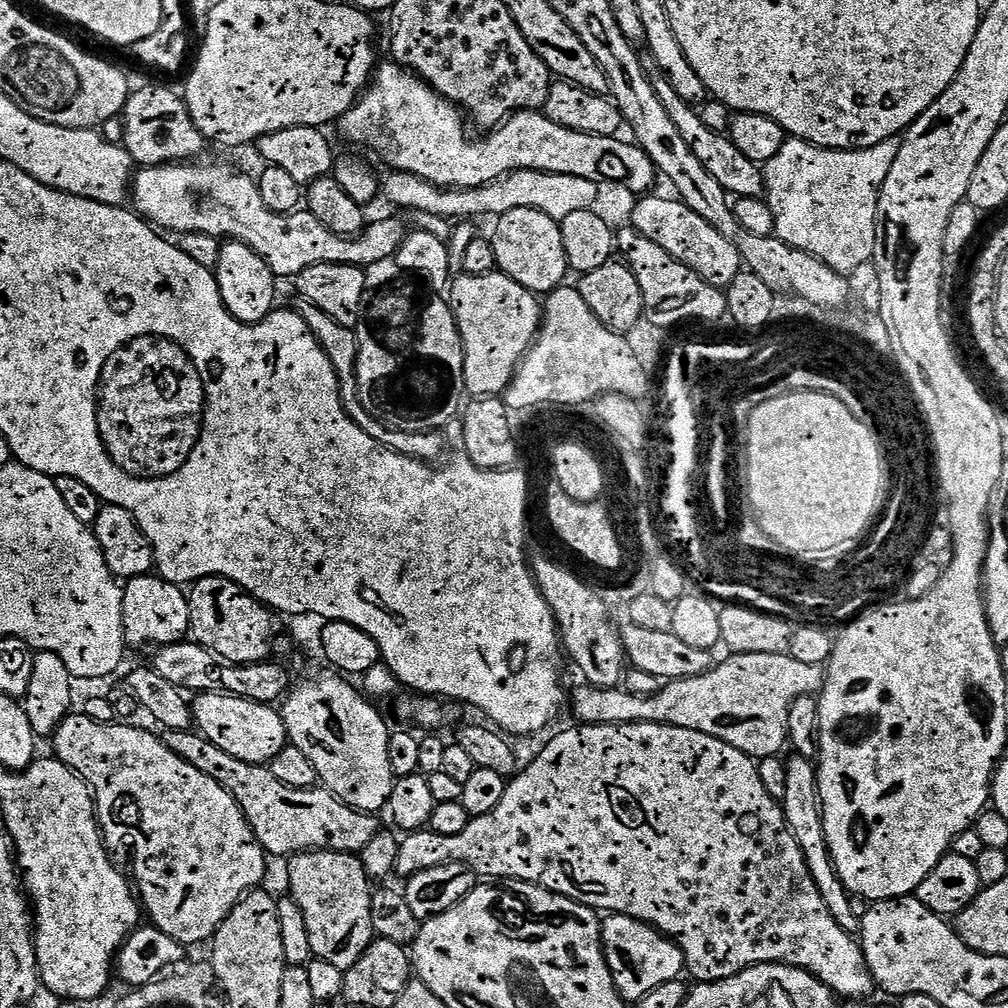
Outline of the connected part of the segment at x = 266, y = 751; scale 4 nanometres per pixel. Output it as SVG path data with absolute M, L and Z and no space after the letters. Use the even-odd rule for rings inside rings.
M206 692L195 697L192 715L195 727L214 746L247 764L271 765L272 759L290 742L283 715L271 704L250 702L224 692Z

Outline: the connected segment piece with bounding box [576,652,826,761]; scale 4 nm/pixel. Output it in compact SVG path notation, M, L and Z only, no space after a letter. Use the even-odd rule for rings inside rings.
M737 652L729 655L729 660L717 663L706 674L698 678L670 680L657 690L653 696L639 696L636 692L624 692L623 687L598 688L583 686L576 692L577 721L585 724L669 724L686 730L698 730L718 738L757 761L767 756L780 756L788 739L788 719L794 702L803 696L819 693L824 687L825 669L821 666L806 666L791 654L746 654Z

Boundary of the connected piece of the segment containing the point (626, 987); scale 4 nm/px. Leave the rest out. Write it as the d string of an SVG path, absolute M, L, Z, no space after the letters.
M609 915L602 924L604 953L620 996L626 1002L641 1000L650 990L658 990L671 980L681 979L685 971L684 952L671 936L664 935L659 928L635 920L629 916Z

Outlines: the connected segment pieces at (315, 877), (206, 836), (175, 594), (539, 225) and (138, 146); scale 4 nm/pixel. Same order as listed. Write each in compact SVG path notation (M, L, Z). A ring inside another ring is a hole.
M318 848L314 852L296 853L287 864L288 888L292 891L289 892L290 899L306 918L313 957L347 972L358 958L362 958L362 954L366 954L374 939L371 922L374 888L359 855Z
M70 714L52 733L50 743L55 759L74 769L92 789L105 841L124 843L132 851L131 875L134 880L136 875L143 911L152 915L151 923L158 930L185 946L211 941L232 907L263 885L269 861L238 802L214 778L174 754L159 735L135 728L132 722L103 724L83 714Z
M149 574L127 581L123 589L124 642L129 649L159 650L168 644L179 644L189 635L192 611L188 605L188 596L181 585L171 584L159 574Z
M519 208L499 217L497 224L500 225L496 228L492 245L496 251L497 267L505 276L533 294L555 292L567 281L564 279L570 275L570 263L566 242L560 224L554 218L538 210Z
M156 88L153 92L133 91L128 105L122 110L124 120L123 147L127 148L133 161L140 166L159 166L192 162L204 152L206 141L198 126L192 121L188 105L179 91Z

